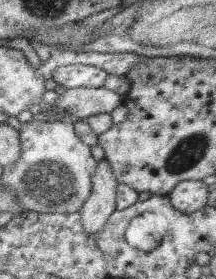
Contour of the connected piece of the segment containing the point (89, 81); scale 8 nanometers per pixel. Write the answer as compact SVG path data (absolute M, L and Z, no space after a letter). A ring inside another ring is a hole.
M70 64L54 68L53 80L63 89L69 88L103 88L108 73L84 64Z

